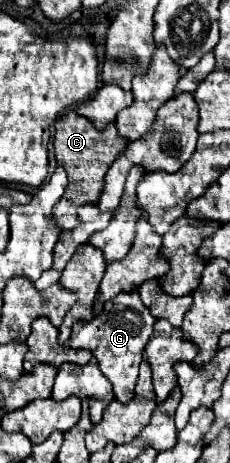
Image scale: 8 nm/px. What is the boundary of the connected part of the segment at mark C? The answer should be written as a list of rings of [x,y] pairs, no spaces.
[[[76,111],[64,113],[56,121],[56,133],[54,133],[54,151],[56,161],[66,165],[68,171],[68,189],[60,203],[72,205],[84,205],[86,201],[98,201],[100,193],[104,189],[104,175],[126,147],[126,139],[118,133],[116,123],[108,125],[104,131],[98,131],[88,119],[78,115]]]

